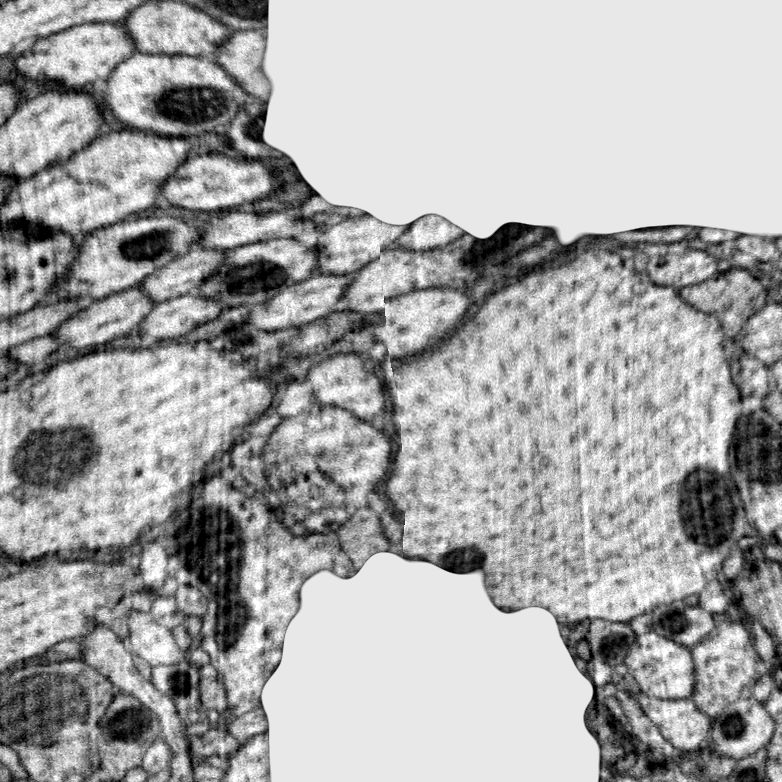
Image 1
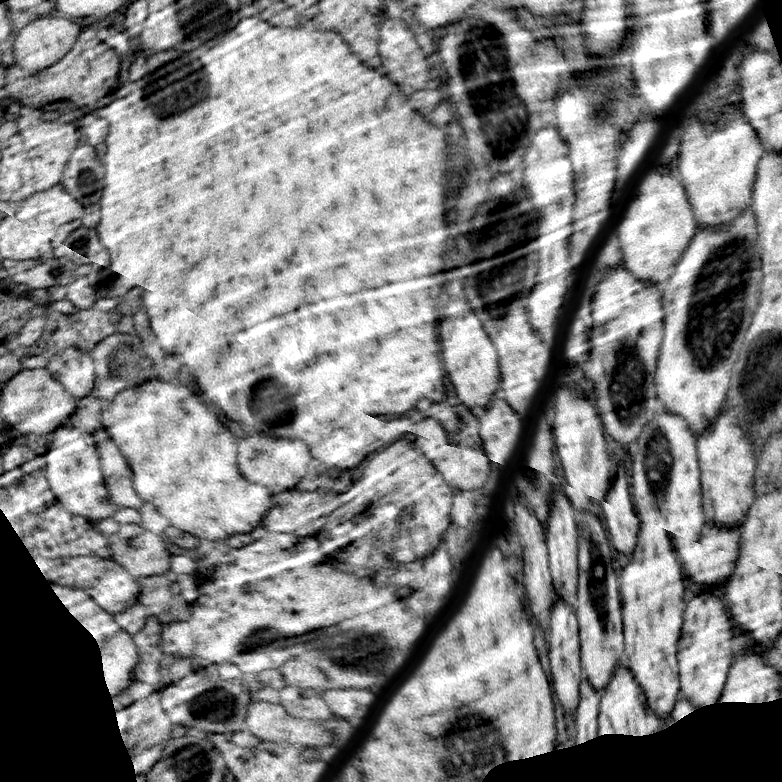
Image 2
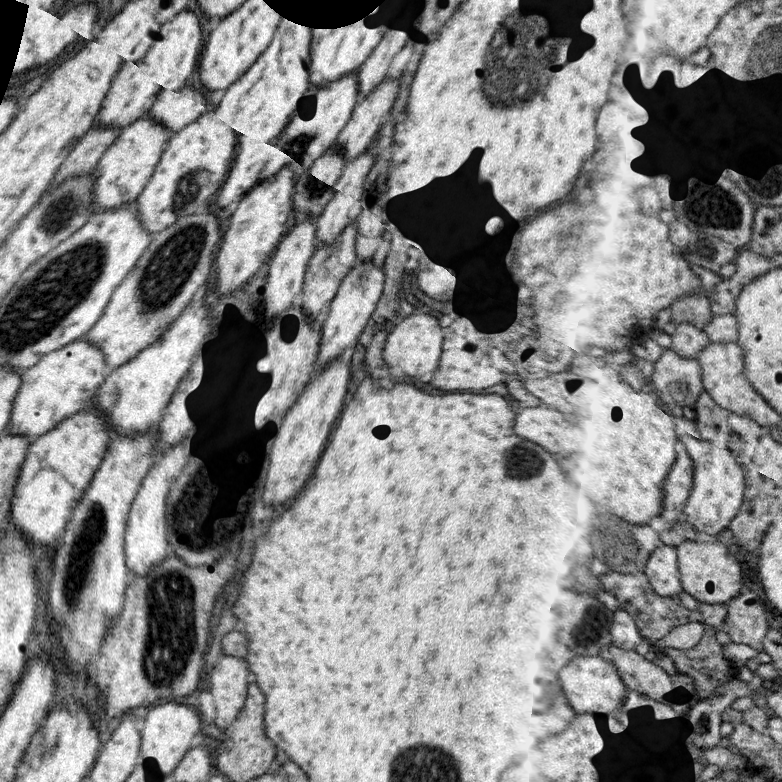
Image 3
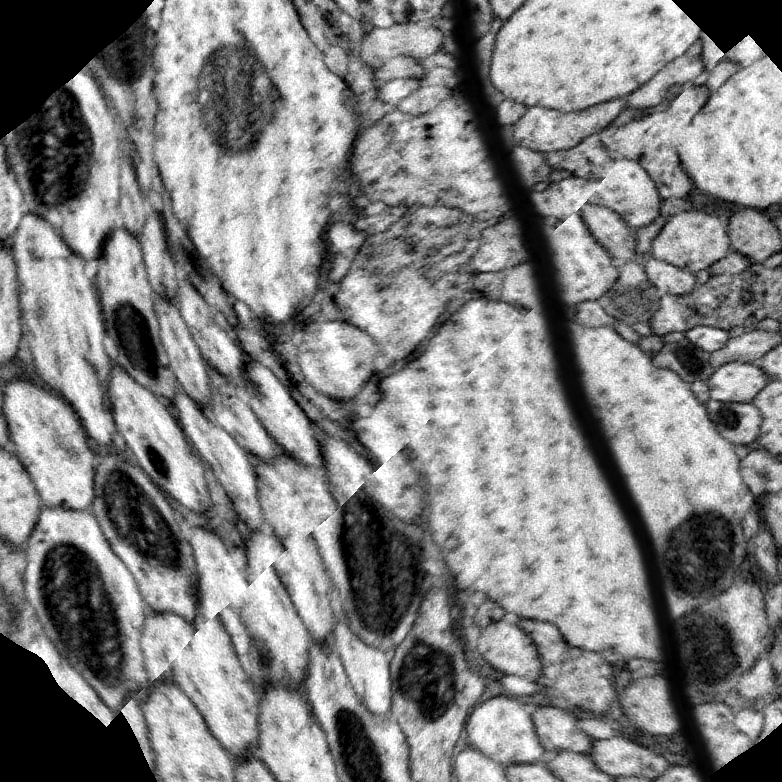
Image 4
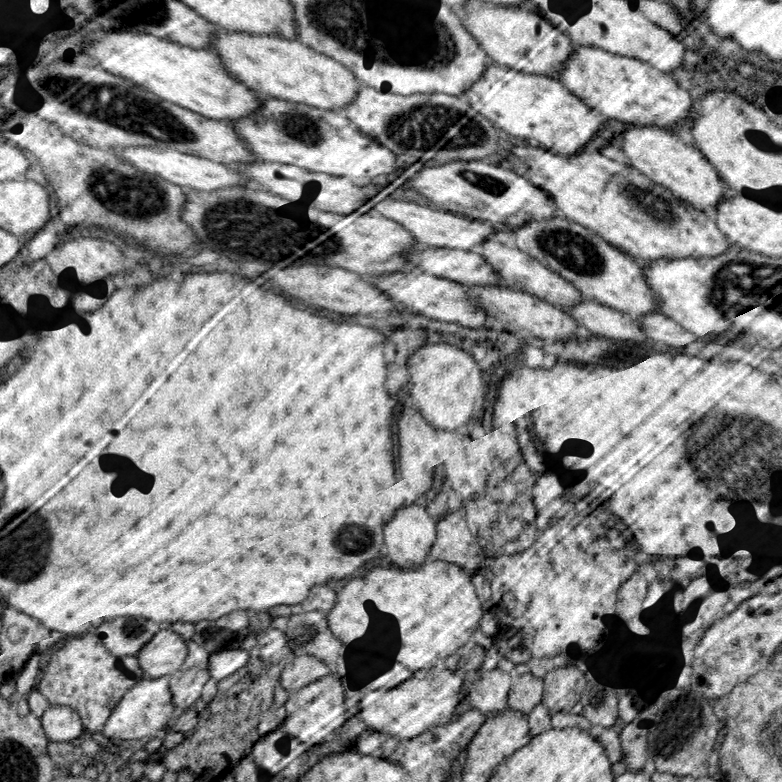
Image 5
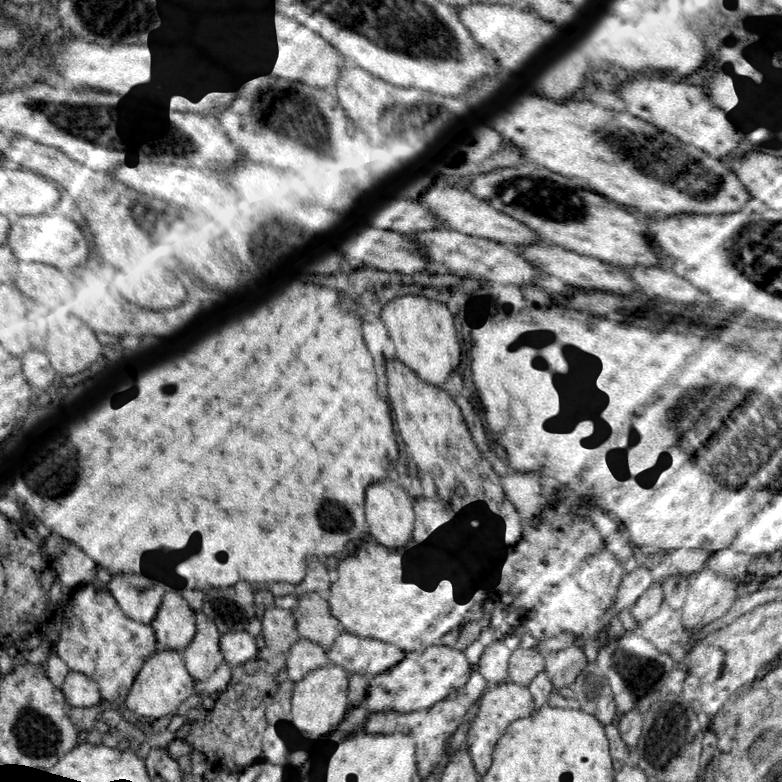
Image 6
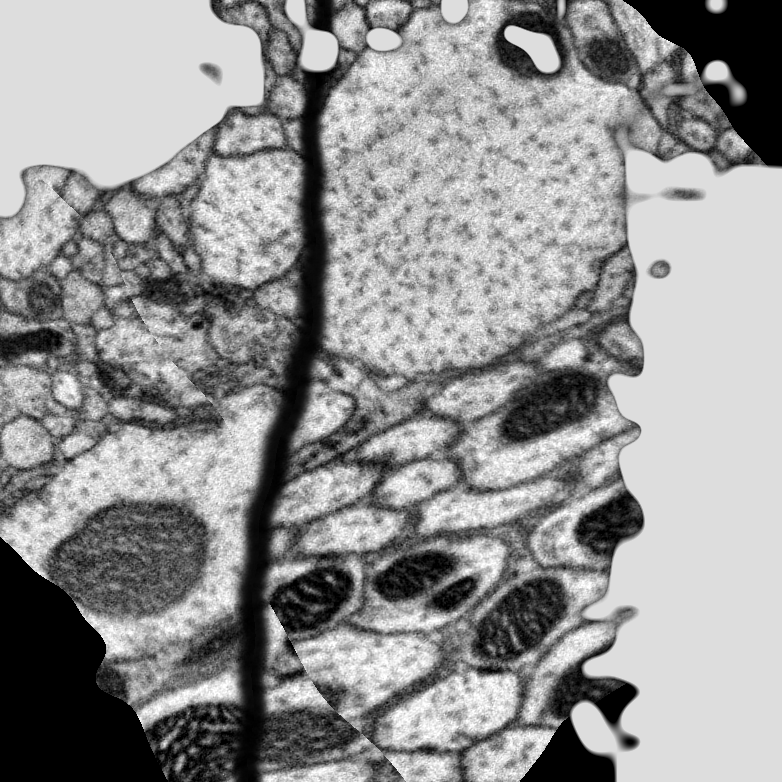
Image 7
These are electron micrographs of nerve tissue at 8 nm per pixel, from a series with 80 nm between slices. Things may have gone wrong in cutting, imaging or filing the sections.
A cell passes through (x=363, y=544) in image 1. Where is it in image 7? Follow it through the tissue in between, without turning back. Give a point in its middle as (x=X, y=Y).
(x=289, y=296)

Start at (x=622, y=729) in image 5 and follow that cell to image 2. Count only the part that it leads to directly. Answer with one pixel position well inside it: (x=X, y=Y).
(x=149, y=725)

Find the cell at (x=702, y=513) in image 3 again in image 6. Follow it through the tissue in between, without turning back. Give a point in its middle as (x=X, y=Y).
(x=414, y=685)

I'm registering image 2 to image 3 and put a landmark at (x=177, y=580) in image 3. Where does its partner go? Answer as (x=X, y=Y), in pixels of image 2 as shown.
(x=503, y=141)

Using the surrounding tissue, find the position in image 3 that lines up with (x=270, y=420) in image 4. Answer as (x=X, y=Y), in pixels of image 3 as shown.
(x=332, y=320)

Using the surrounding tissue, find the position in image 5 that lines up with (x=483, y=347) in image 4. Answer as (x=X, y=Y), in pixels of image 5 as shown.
(x=355, y=481)

